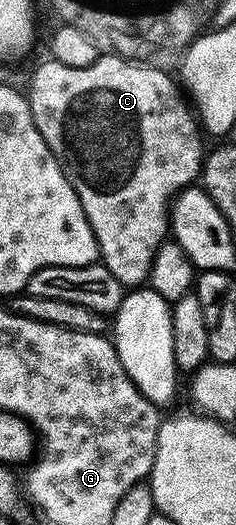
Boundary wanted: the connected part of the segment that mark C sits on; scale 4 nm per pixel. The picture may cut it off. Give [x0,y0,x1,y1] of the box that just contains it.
[29,53,205,288]

